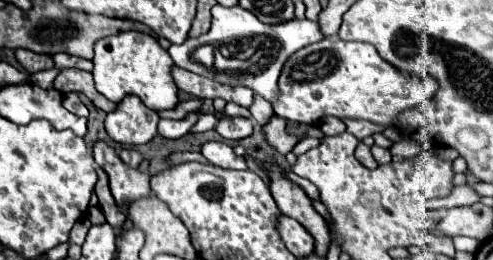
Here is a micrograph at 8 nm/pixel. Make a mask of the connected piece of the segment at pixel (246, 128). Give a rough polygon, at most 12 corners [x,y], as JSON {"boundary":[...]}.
{"boundary":[[223,117],[215,131],[239,141],[249,137],[253,123],[245,117]]}

